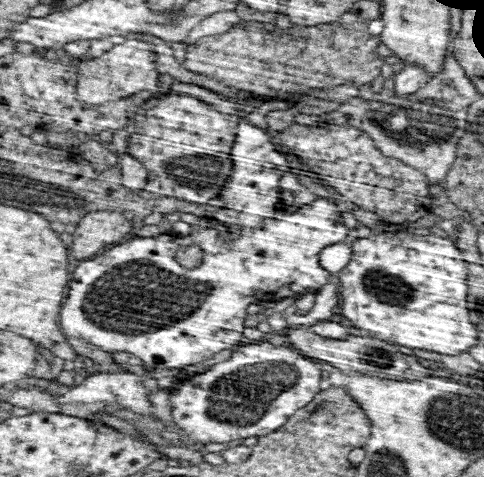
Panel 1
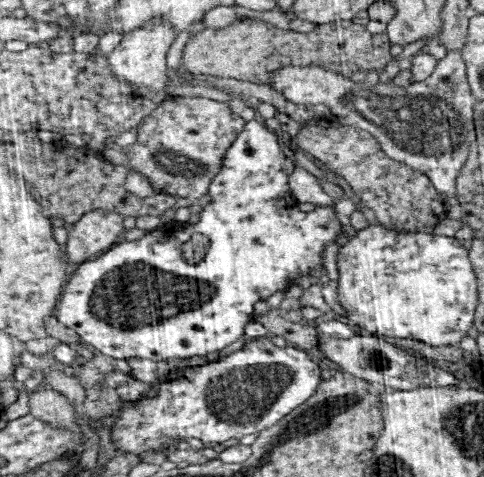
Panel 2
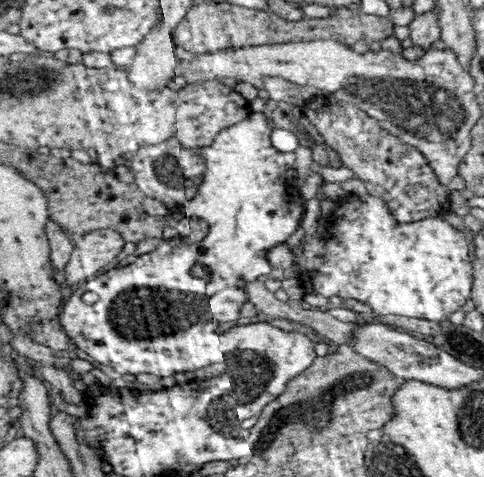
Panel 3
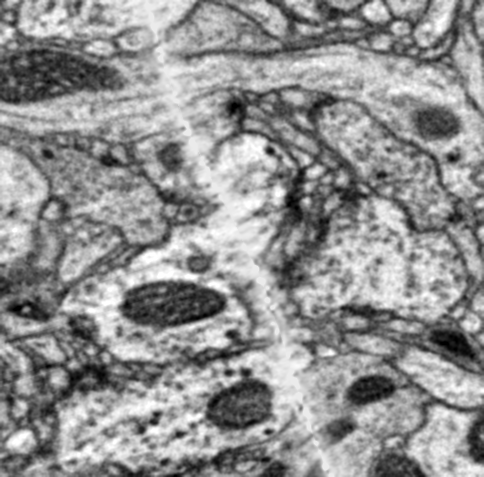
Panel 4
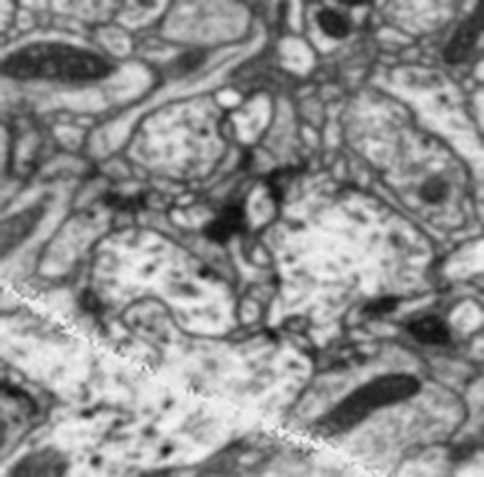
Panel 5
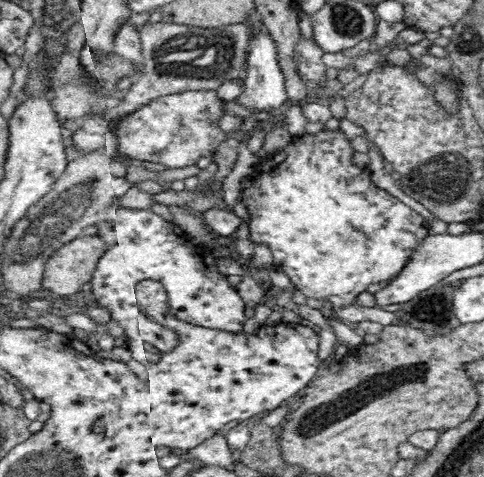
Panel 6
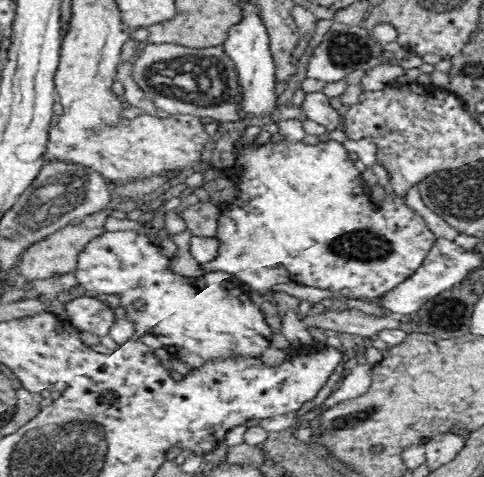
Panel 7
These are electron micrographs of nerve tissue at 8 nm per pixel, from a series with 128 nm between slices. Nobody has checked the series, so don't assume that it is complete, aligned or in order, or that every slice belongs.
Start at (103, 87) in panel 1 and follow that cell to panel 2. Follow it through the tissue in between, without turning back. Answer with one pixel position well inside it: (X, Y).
(141, 59)

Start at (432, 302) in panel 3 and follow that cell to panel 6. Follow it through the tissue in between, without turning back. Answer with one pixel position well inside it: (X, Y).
(333, 231)

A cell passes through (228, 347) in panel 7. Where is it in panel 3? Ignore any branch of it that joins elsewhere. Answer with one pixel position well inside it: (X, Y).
(151, 317)

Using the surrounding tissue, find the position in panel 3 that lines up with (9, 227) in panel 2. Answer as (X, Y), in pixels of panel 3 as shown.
(14, 244)

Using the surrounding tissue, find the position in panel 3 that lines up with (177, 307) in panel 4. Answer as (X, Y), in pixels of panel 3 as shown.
(178, 315)

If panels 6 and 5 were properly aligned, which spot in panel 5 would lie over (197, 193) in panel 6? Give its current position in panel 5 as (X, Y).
(193, 205)

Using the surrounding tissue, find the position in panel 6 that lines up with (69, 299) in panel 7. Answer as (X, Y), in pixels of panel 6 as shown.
(84, 307)

